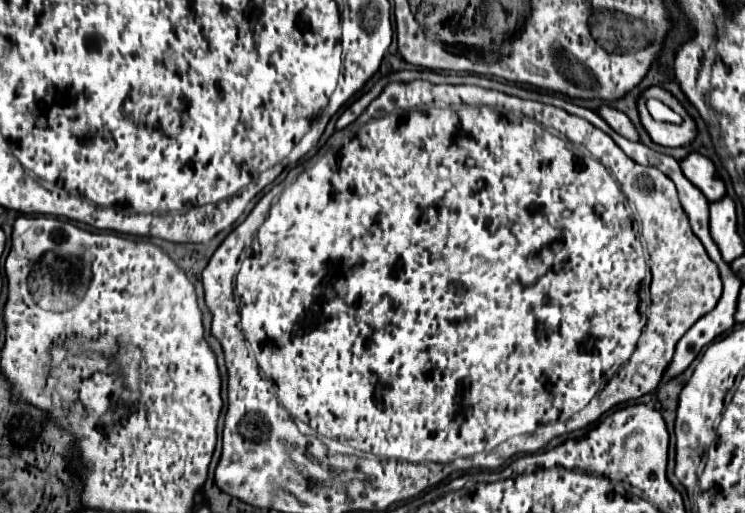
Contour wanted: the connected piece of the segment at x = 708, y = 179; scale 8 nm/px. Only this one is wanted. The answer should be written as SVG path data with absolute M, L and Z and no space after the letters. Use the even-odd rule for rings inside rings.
M689 153L681 163L681 171L685 173L685 177L709 199L709 201L717 201L725 195L725 185L723 181L717 177L715 165L699 155L699 153Z

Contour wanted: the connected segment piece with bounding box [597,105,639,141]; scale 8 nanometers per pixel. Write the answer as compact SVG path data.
M601 105L601 107L597 109L597 113L599 113L617 133L621 133L623 137L627 137L627 139L631 139L631 141L639 141L639 135L637 135L633 123L629 121L629 117L627 117L625 113L621 113L621 111L617 111L617 109L609 107L609 105Z

